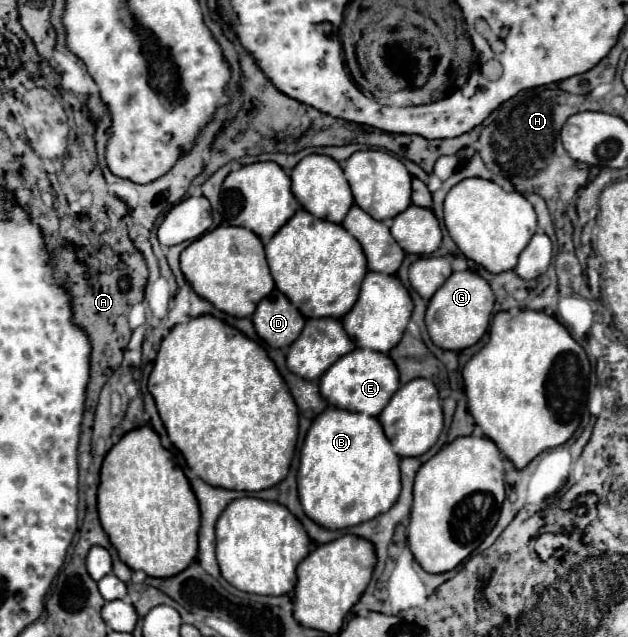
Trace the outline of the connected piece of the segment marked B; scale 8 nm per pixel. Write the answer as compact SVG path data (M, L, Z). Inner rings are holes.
M325 408L313 420L299 458L299 500L305 514L323 528L339 530L387 512L399 492L399 462L379 420L363 412Z

